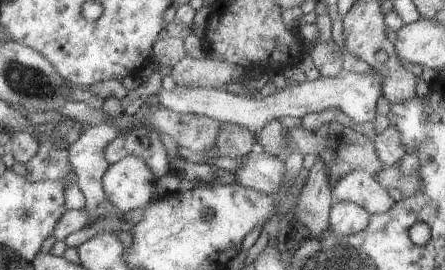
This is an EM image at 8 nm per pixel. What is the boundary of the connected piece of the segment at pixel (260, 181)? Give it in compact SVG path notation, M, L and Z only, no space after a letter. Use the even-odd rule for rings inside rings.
M260 143L248 154L248 158L243 156L240 168L233 172L234 184L267 193L277 191L285 179L286 161L281 156L264 152Z

